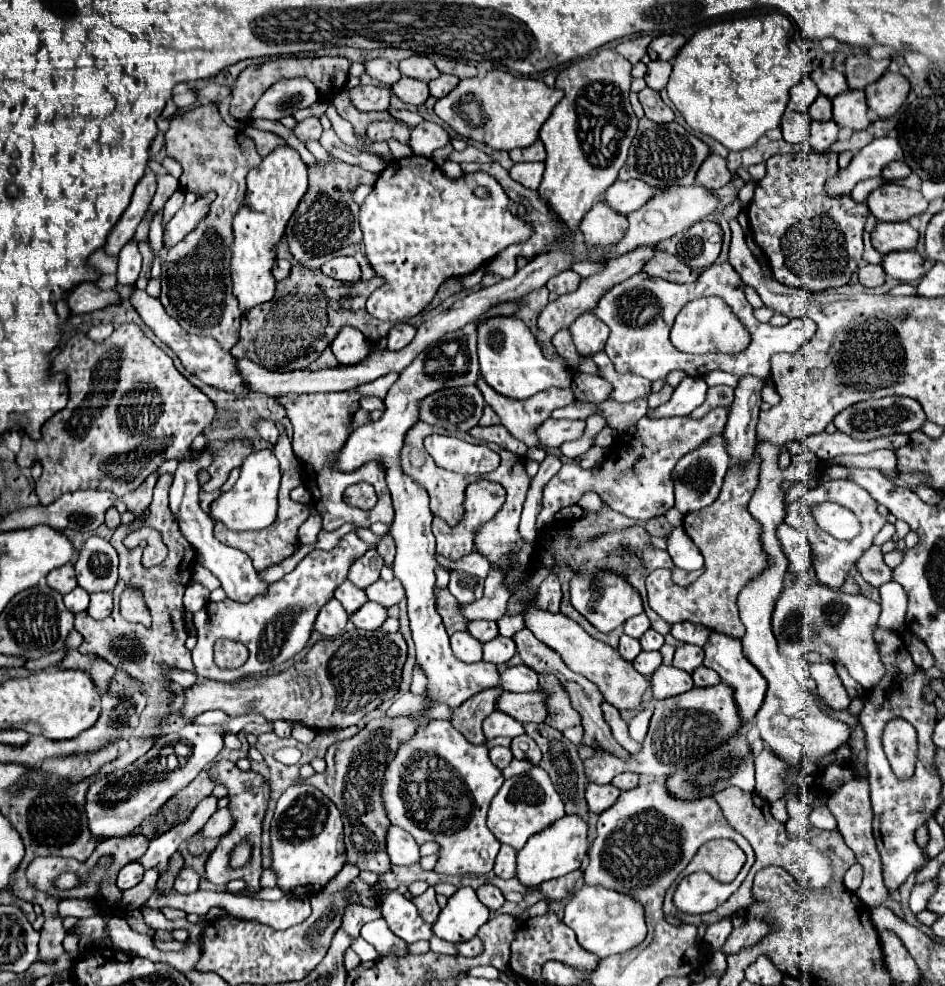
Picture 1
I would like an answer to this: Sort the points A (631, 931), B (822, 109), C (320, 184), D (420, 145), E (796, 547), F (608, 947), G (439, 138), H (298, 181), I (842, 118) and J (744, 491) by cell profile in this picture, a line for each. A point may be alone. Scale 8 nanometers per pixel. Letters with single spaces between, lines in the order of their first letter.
A F
B
C
D G
E
H
I
J

